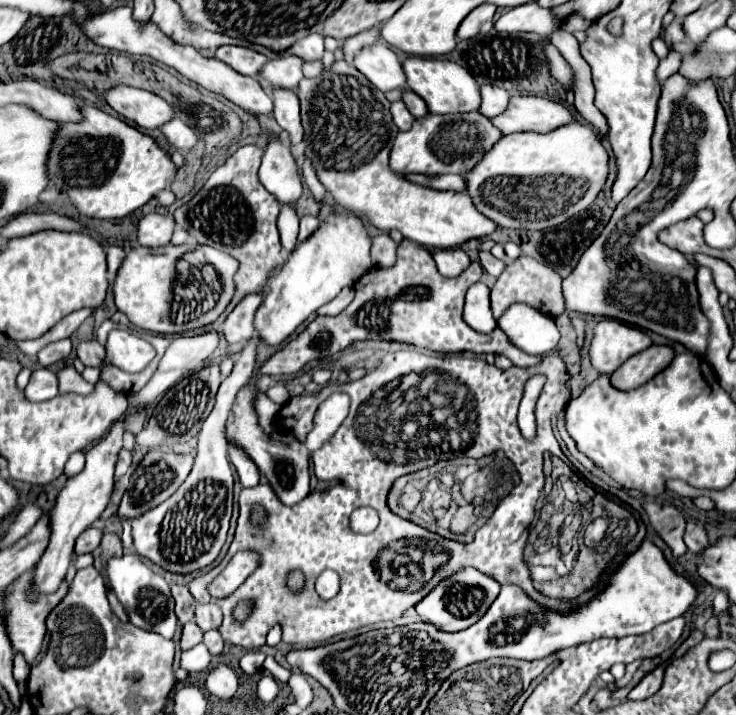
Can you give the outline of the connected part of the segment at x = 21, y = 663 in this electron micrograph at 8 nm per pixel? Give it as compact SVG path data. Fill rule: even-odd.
M21 653L14 658L13 676L17 682L26 681L30 672L30 666L27 664Z

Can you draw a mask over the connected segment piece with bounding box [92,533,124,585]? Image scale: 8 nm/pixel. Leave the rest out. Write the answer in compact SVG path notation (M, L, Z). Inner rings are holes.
M108 533L102 537L102 543L98 545L98 549L92 553L94 555L94 567L100 571L100 575L104 577L106 585L108 585L108 579L106 579L106 565L108 565L108 559L112 557L118 557L122 555L122 541L116 533Z

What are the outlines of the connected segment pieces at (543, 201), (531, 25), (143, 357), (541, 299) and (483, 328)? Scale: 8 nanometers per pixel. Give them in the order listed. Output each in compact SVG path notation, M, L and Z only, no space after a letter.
M570 123L546 135L512 133L502 137L484 161L466 175L476 209L496 225L516 231L556 227L586 211L608 179L608 151L598 133L584 123Z
M536 3L514 7L494 23L494 27L502 33L532 31L540 35L550 35L558 25L560 17L553 15L549 9L538 7Z
M116 329L108 335L104 365L112 363L124 371L142 371L154 359L154 353L152 345L142 337Z
M522 255L520 259L508 265L508 269L498 277L496 285L492 287L492 313L494 317L500 317L500 313L504 313L508 305L520 301L538 309L548 317L558 317L564 311L564 297L562 297L560 285L562 285L562 277L550 265L544 265L534 257Z
M476 283L466 293L464 303L464 321L478 333L492 333L496 321L490 313L490 289L484 283Z

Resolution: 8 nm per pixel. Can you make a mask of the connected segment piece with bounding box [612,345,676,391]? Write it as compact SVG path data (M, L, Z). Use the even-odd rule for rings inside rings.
M652 345L642 353L630 357L620 369L616 369L616 373L612 373L612 385L616 385L622 391L636 389L648 383L662 369L666 369L674 357L676 357L676 351L672 347Z

